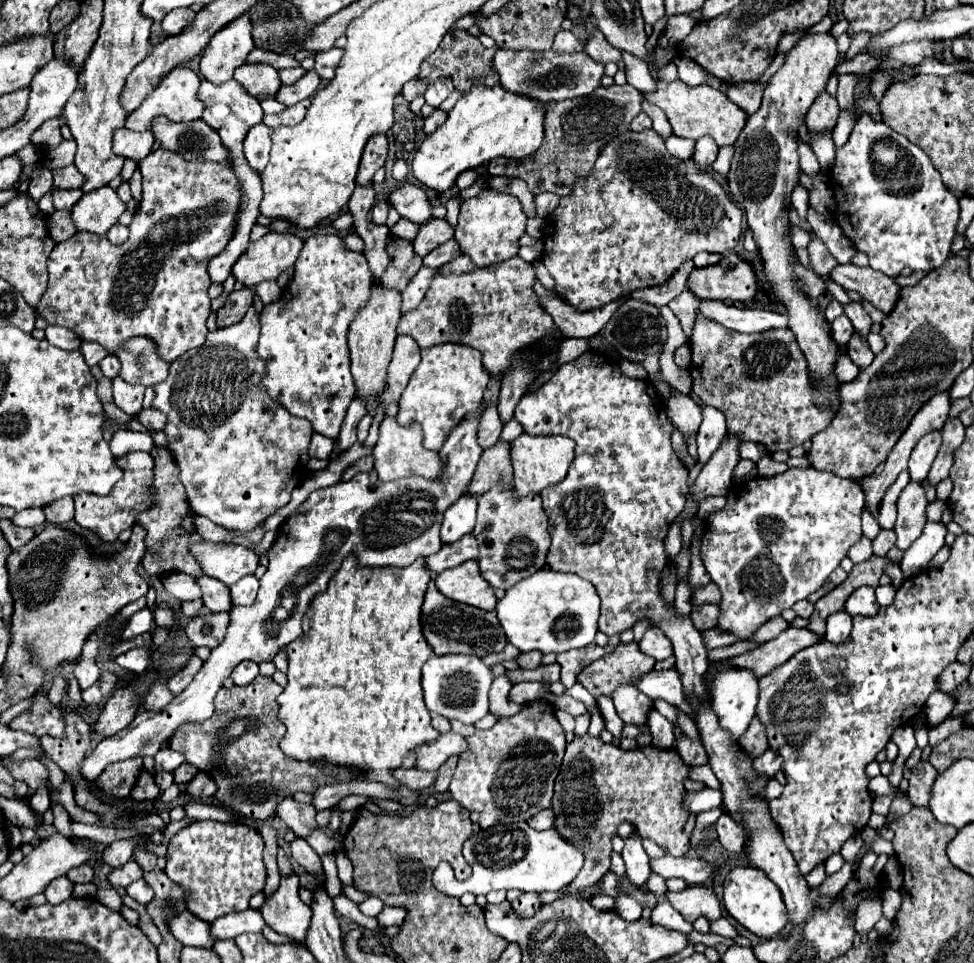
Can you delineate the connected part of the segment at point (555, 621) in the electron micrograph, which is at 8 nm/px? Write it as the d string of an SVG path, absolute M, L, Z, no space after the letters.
M540 569L532 577L510 587L504 599L498 601L496 613L508 643L512 643L518 651L528 653L536 649L542 653L564 653L594 643L598 633L600 597L592 583L582 577Z

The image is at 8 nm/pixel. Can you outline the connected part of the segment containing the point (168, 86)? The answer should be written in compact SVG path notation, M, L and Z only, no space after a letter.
M176 67L172 69L172 73L168 73L160 85L146 97L146 101L134 111L128 115L128 121L126 121L126 127L130 131L144 131L144 129L150 129L152 125L152 117L158 117L158 115L164 115L168 117L170 121L178 123L188 123L188 121L196 121L202 117L202 111L204 111L204 103L198 99L198 87L200 87L200 77L192 71L192 69L186 69L186 67Z

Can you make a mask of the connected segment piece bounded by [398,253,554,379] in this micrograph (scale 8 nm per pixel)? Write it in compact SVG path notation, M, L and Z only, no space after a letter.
M458 255L454 263L440 269L416 311L402 315L400 335L410 335L426 349L442 343L460 343L478 349L484 355L484 369L490 377L502 379L526 347L534 347L554 331L552 317L540 309L538 295L532 289L534 269L520 257L478 267L468 255Z

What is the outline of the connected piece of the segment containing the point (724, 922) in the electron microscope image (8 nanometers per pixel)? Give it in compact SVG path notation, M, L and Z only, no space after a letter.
M724 917L712 921L710 927L712 927L712 933L716 933L716 935L720 935L720 937L724 935L724 937L732 939L732 937L738 935L738 931L736 931L736 929L728 923L728 919L724 919Z

